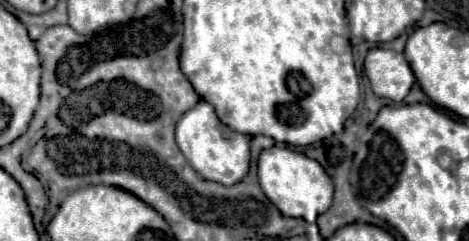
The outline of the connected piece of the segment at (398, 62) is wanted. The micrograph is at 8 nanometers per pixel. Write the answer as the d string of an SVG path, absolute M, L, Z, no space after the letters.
M370 49L364 61L364 71L370 79L372 91L378 97L386 97L396 103L408 95L414 83L414 73L404 55L392 49Z

